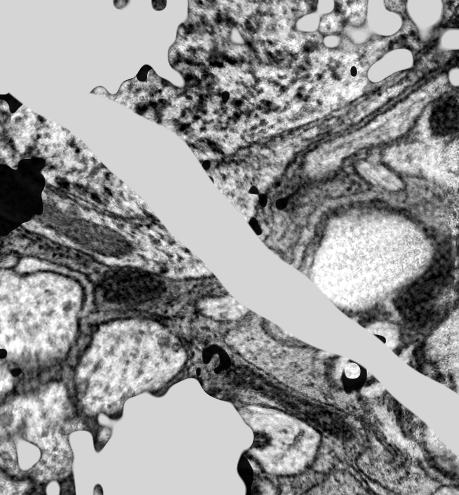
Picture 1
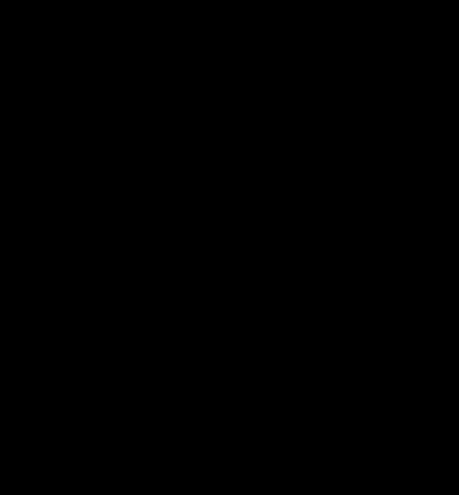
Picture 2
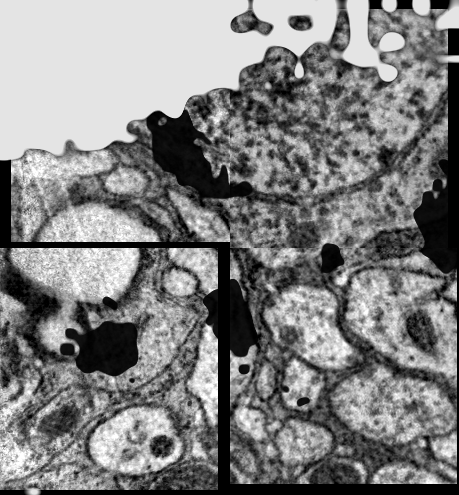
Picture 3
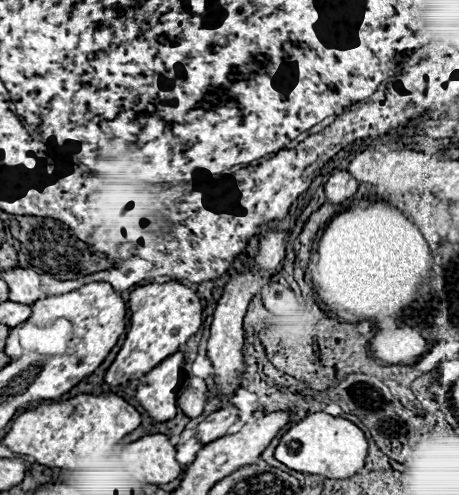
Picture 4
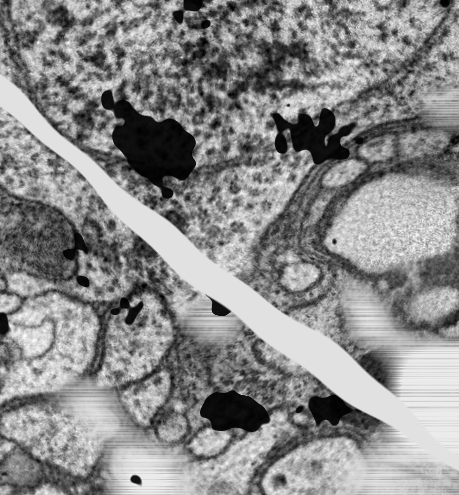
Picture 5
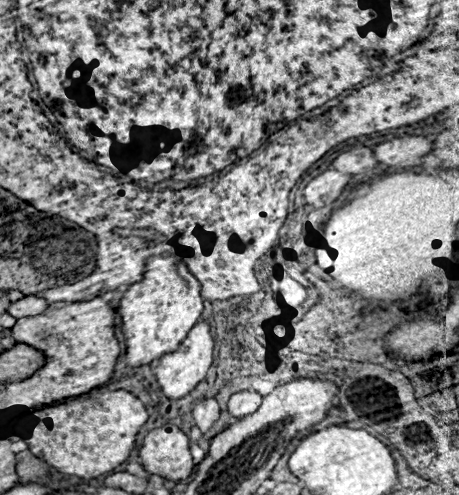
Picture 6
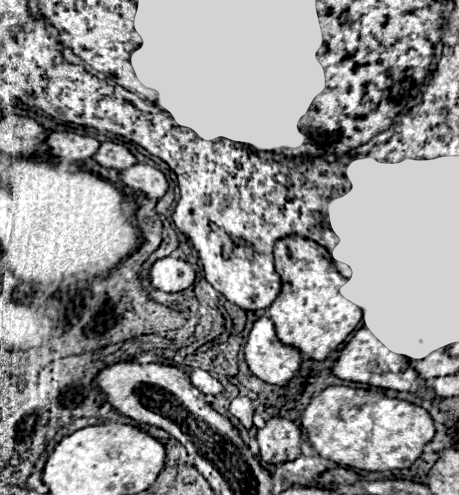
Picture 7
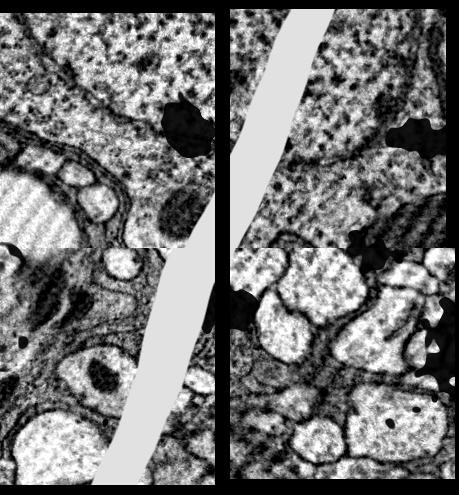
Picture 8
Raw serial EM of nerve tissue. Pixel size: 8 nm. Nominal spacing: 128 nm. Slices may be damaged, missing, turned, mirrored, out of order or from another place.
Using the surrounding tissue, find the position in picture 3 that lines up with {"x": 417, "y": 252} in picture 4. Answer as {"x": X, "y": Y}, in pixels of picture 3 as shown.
{"x": 41, "y": 235}

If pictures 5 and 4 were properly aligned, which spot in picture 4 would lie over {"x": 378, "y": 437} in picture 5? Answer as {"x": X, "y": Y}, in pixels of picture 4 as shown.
{"x": 383, "y": 430}

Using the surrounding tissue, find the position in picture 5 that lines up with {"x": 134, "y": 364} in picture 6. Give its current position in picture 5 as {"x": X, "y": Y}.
{"x": 108, "y": 379}

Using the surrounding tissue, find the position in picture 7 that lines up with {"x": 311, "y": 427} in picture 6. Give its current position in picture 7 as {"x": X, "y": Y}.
{"x": 148, "y": 416}

